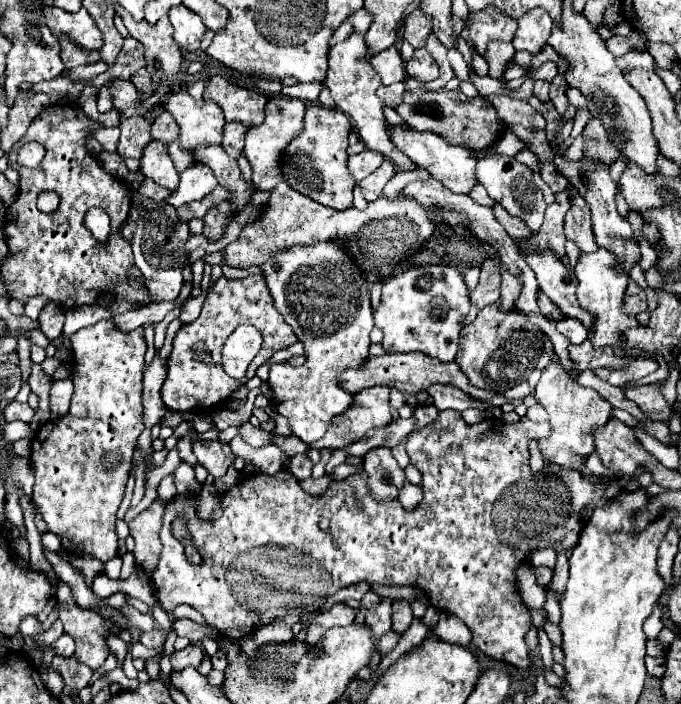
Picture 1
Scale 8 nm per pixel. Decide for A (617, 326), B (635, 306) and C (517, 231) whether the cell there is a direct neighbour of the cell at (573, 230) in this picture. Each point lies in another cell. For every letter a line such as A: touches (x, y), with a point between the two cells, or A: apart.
A: touches (590, 252)
B: apart
C: apart

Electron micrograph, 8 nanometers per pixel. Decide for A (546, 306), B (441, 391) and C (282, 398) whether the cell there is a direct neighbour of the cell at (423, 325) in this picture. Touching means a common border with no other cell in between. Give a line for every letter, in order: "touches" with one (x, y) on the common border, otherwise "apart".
A: apart
B: apart
C: touches (373, 319)

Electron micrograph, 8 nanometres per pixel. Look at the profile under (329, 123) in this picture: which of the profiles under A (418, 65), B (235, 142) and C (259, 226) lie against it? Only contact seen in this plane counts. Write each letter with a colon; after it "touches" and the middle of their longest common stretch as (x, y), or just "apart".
A: apart
B: apart
C: touches (314, 199)

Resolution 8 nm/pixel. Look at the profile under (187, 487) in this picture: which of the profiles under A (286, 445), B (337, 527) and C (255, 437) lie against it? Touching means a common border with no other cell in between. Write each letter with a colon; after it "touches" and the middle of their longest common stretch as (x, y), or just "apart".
A: apart
B: touches (185, 496)
C: apart

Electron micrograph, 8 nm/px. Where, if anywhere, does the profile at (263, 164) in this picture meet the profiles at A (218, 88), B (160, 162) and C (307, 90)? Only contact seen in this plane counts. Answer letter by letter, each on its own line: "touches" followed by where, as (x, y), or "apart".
A: touches (264, 115)
B: apart
C: touches (294, 98)

